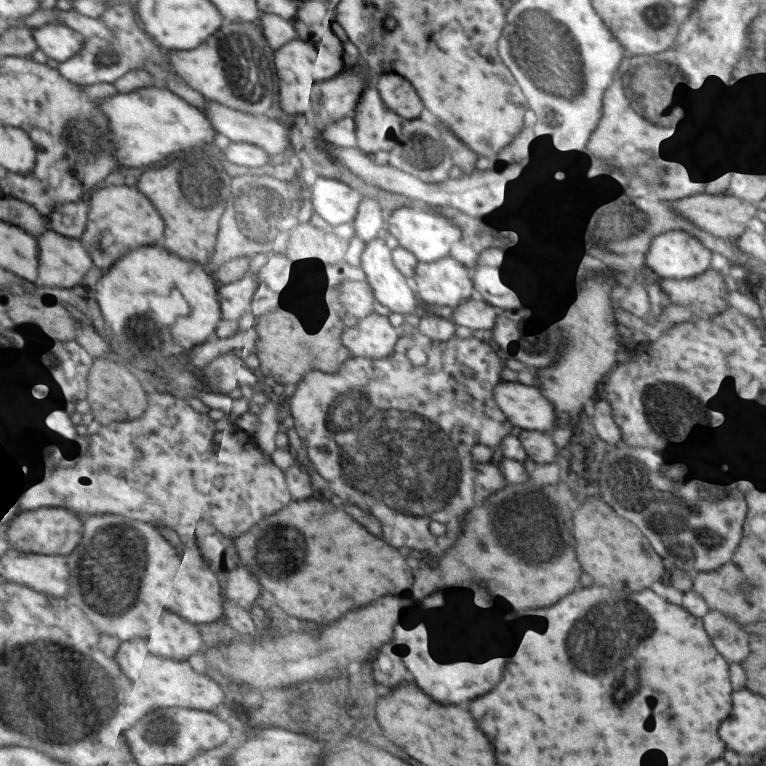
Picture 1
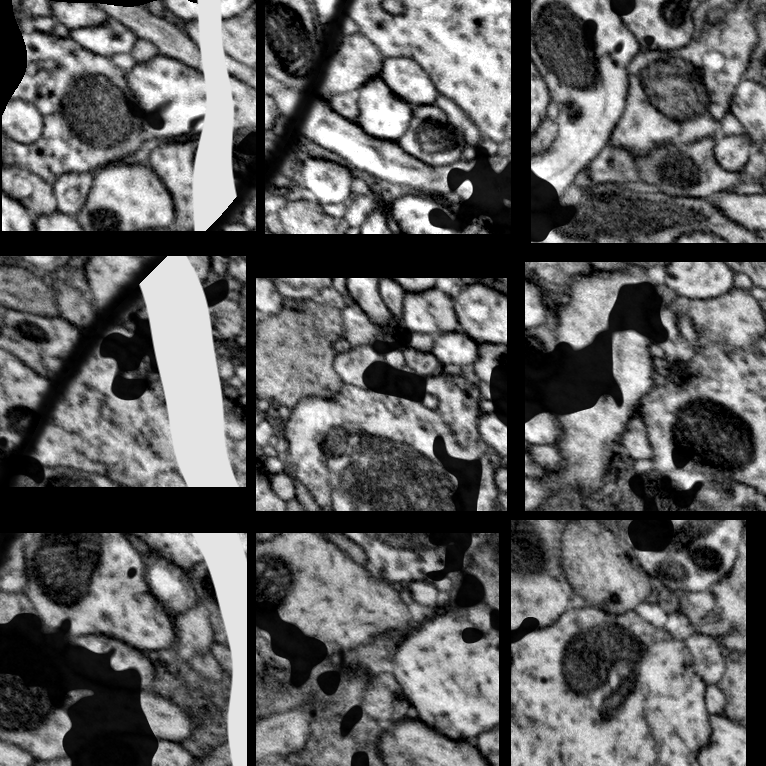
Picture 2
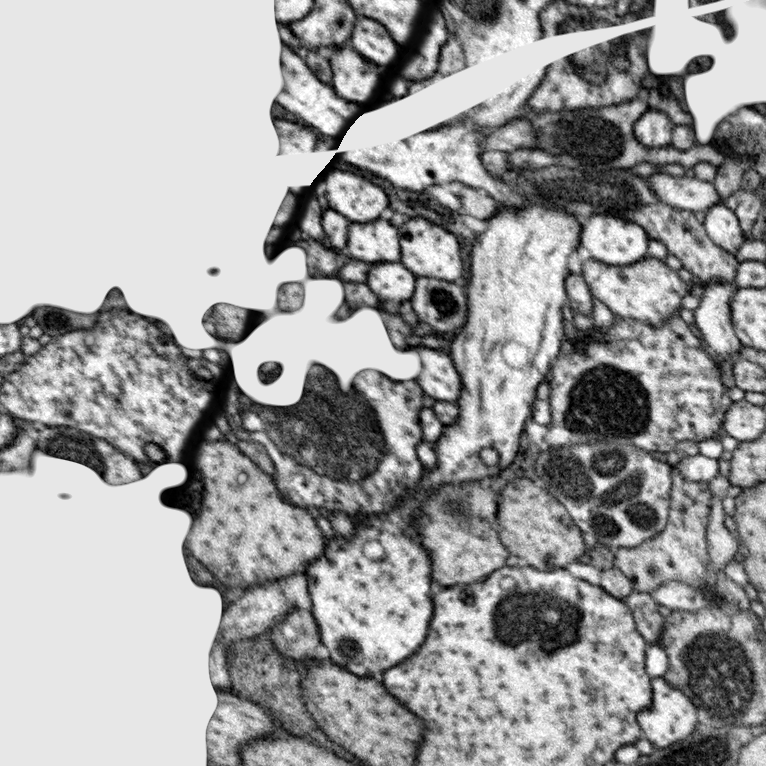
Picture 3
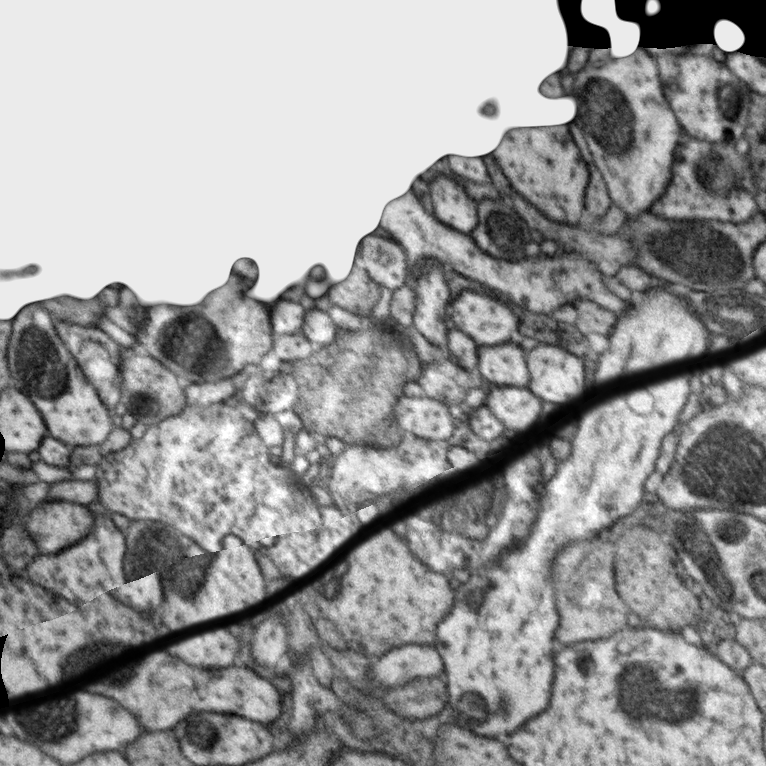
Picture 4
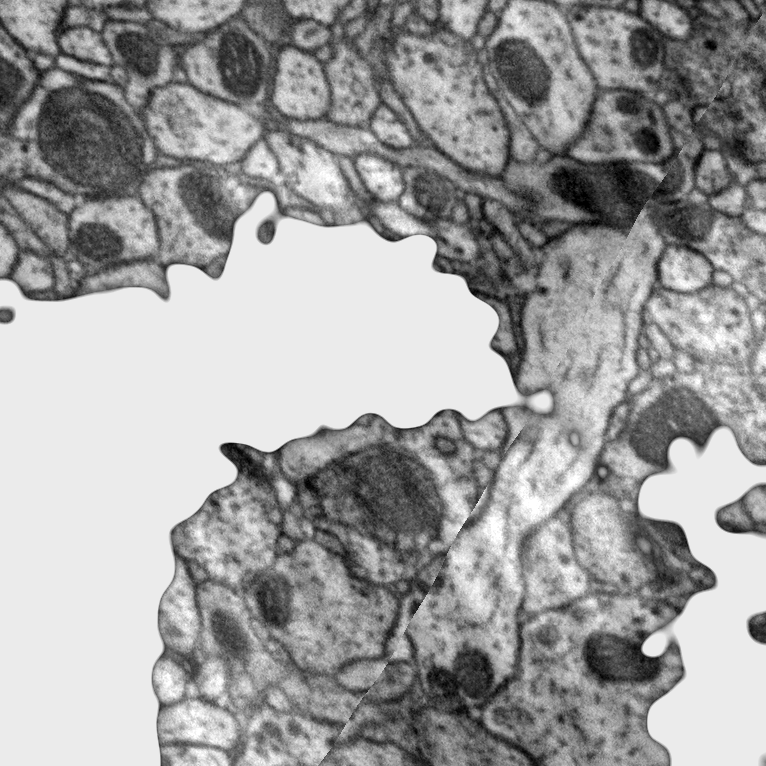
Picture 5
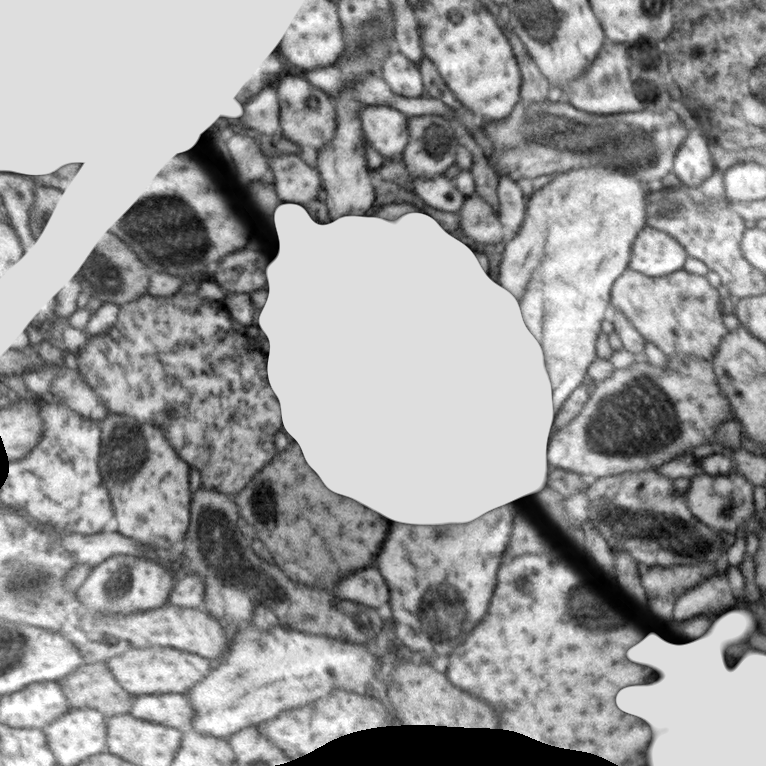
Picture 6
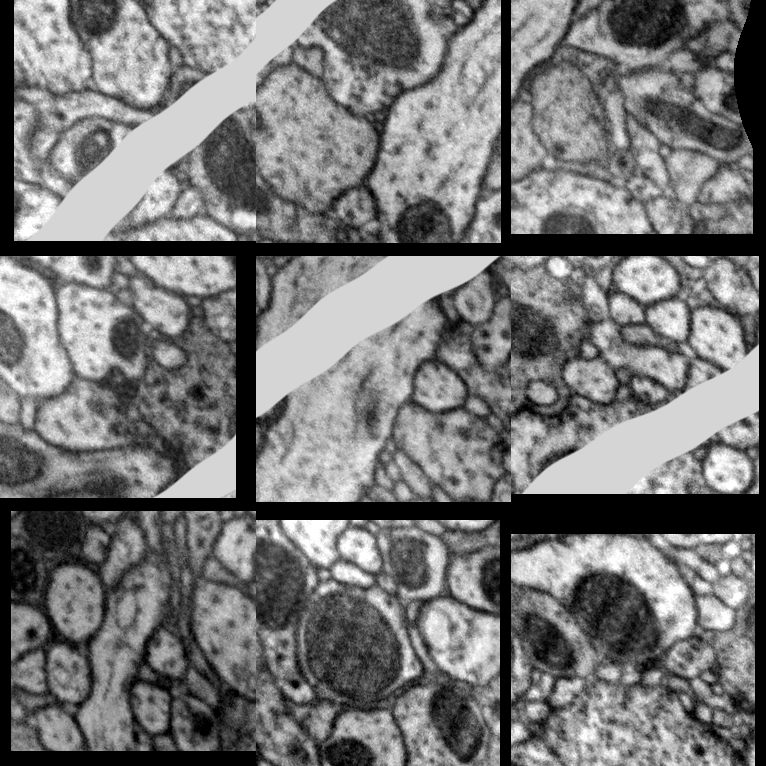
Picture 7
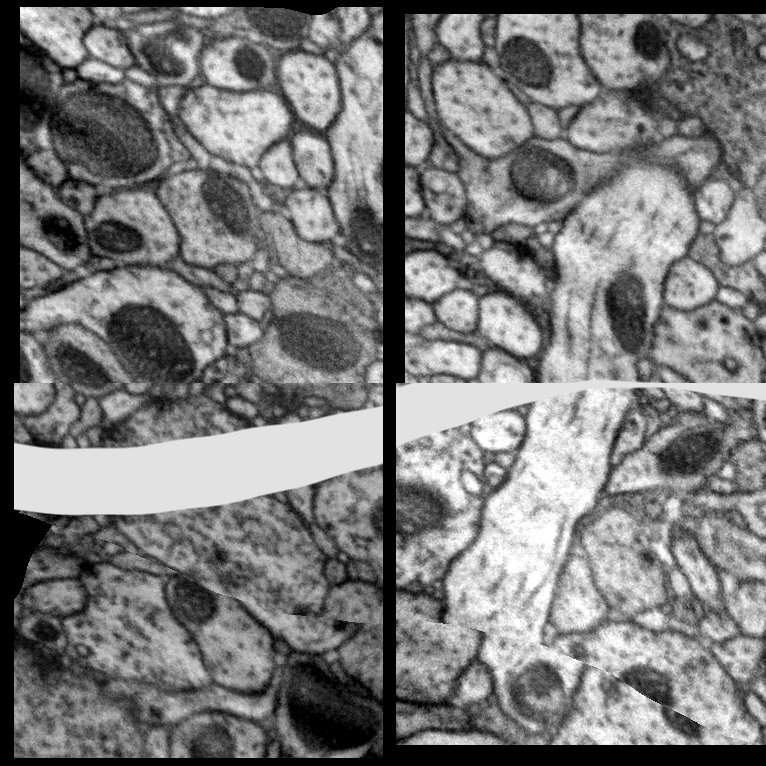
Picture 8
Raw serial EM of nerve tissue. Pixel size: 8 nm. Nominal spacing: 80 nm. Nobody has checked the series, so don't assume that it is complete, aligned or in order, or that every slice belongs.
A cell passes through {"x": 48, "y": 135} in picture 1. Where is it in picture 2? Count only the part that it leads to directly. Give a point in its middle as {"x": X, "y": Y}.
{"x": 89, "y": 119}

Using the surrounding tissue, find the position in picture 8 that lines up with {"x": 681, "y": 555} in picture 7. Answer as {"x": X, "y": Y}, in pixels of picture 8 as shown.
{"x": 204, "y": 275}

